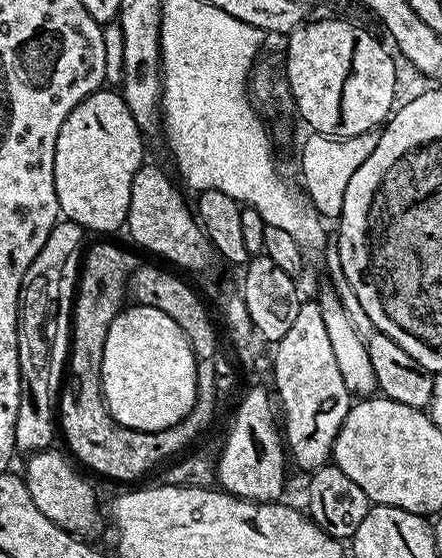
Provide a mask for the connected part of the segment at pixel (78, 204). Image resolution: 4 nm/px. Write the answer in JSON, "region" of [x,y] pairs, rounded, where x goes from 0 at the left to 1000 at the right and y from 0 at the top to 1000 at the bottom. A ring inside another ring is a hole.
{"region":[[[262,161],[208,163],[195,177],[179,181],[179,188],[170,188],[170,195],[161,195],[161,203],[152,203],[152,217],[143,217],[143,231],[133,231],[133,253],[124,253],[124,346],[138,369],[138,385],[158,392],[163,400],[176,400],[201,418],[210,418],[210,414],[265,414],[271,407],[276,412],[292,391],[296,324],[305,324],[305,310],[330,290],[328,256],[333,256],[330,244],[319,240],[314,224],[305,224],[305,210],[296,210],[296,195],[287,195],[281,174]]]}

